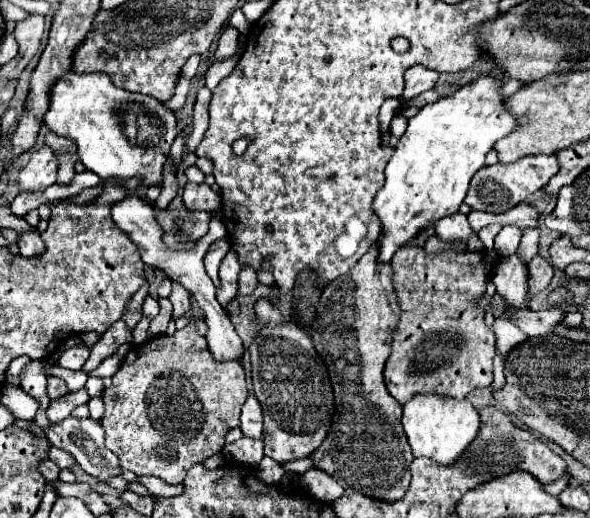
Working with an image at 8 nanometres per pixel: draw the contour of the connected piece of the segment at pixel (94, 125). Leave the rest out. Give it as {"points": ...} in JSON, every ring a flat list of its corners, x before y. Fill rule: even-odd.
{"points":[[71,72,55,82,51,92,51,106,45,114,45,126,61,136,73,138,79,144,79,158,87,170,95,172,99,178,139,178,143,186,163,186,163,166,169,156,169,148,177,136,177,118,171,118,171,110,167,110,155,98,147,98,143,94,127,92,117,88,107,74,77,74],[133,114,133,122,137,132,127,134,127,116]]}

